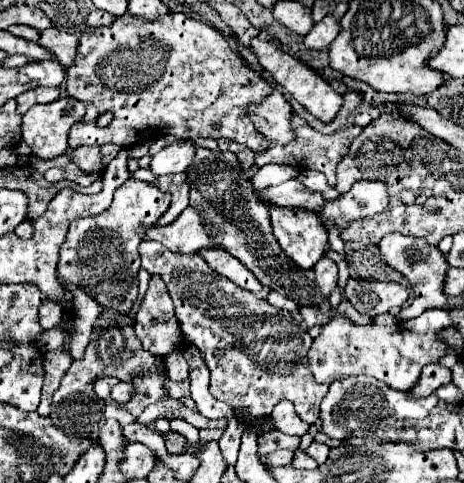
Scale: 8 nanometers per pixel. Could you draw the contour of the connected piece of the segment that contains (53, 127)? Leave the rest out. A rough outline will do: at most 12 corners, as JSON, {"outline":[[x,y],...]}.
{"outline":[[58,98],[32,106],[22,138],[38,158],[68,152],[86,104]]}

